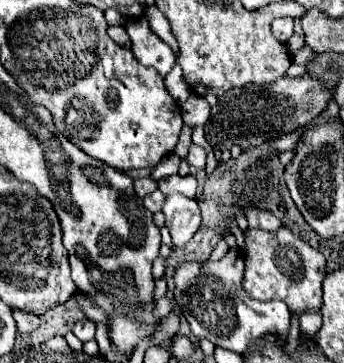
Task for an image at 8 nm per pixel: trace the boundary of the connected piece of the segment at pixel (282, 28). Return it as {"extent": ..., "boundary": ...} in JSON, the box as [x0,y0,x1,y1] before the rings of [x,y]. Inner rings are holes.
{"extent":[270,17,292,43],"boundary":[[[280,17],[276,21],[272,21],[270,29],[272,29],[272,35],[280,41],[280,43],[286,43],[290,37],[292,37],[292,17]]]}

